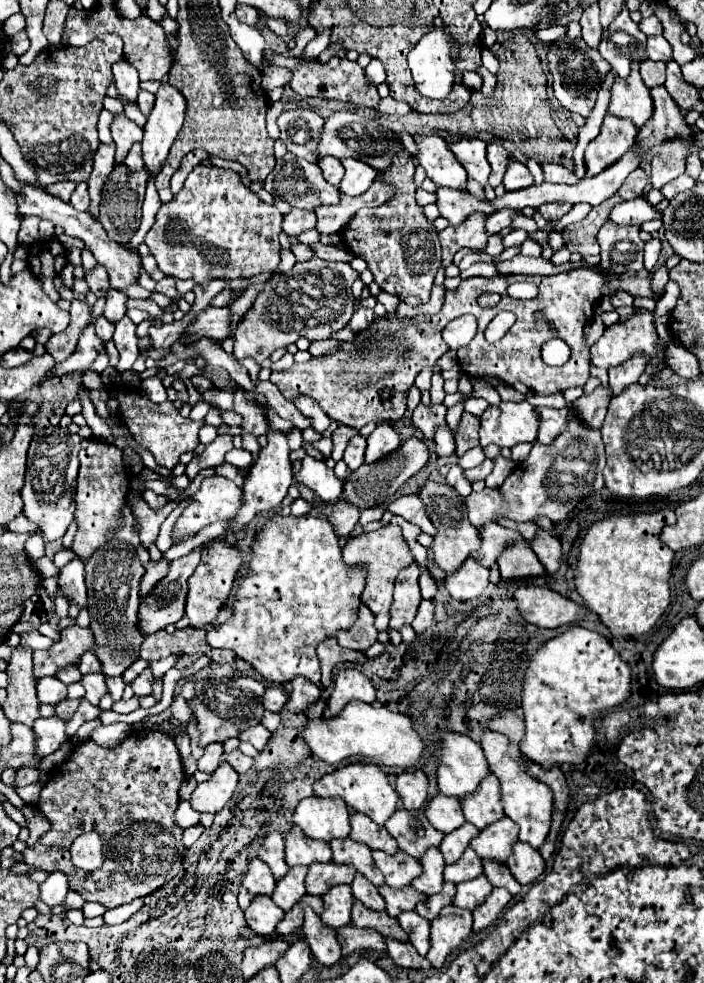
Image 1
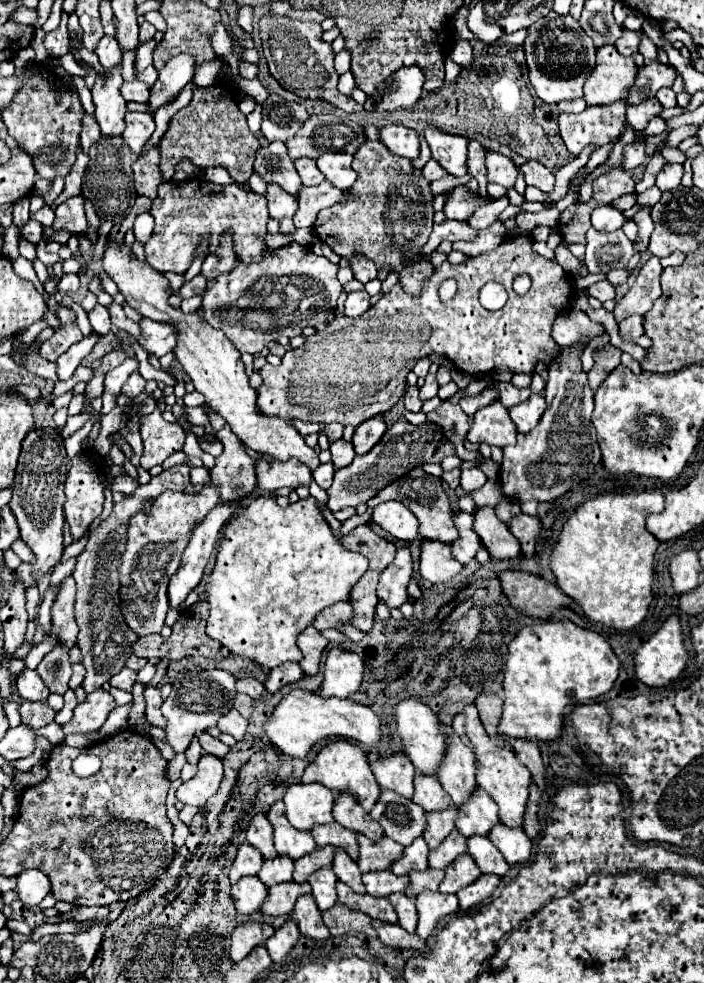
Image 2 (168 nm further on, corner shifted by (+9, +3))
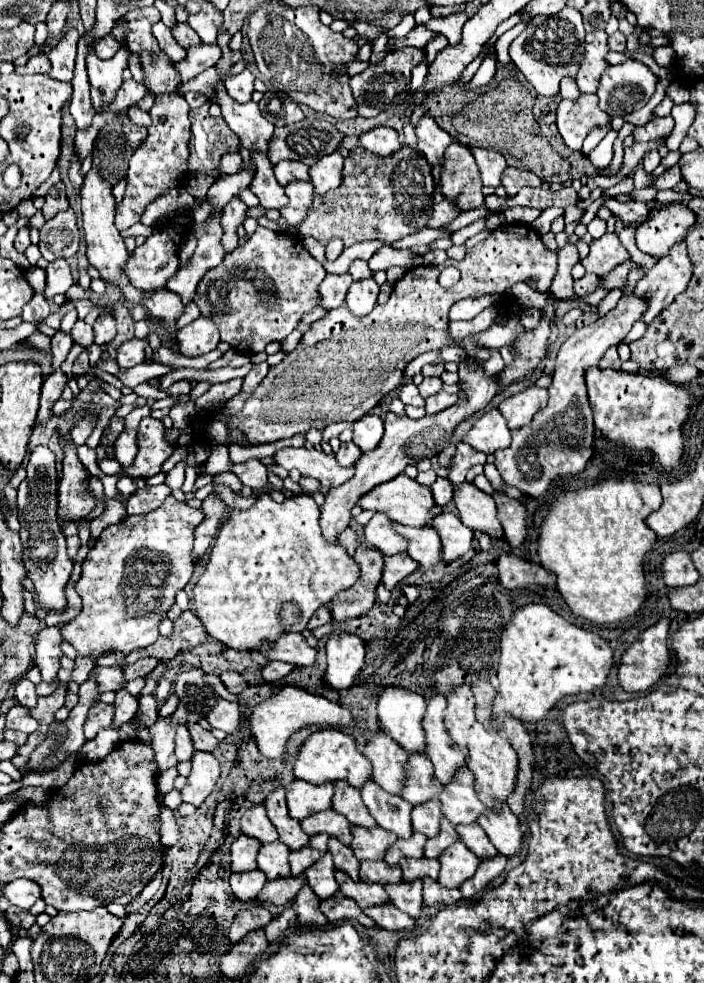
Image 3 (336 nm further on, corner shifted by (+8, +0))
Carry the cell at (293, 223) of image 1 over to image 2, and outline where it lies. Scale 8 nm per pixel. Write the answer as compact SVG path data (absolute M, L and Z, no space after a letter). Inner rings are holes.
M268 184L266 200L268 200L270 218L278 222L282 222L284 218L294 218L294 212L298 210L298 200L276 184Z

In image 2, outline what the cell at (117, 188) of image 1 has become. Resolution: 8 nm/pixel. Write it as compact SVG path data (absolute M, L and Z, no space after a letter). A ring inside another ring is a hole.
M112 138L112 142L98 142L90 148L90 164L82 182L82 196L92 200L92 206L100 220L118 224L134 206L134 200L138 198L138 194L134 192L134 174L130 172L134 160L136 156L130 152L130 148L126 148L122 138Z

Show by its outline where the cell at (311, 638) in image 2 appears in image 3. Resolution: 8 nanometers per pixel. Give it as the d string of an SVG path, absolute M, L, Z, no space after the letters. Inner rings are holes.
M287 633L281 635L271 647L259 647L259 653L267 661L287 661L293 665L313 665L317 651L307 645L307 641L301 637L301 633Z

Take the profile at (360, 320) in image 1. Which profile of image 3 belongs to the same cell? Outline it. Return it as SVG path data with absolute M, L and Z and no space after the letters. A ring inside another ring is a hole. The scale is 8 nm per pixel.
M373 277L353 281L347 291L347 305L349 305L351 313L367 315L375 307L377 295L379 295L379 285L375 283Z

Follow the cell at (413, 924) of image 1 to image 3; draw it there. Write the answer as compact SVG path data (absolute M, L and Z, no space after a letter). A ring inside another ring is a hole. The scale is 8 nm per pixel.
M415 879L415 883L395 883L385 887L391 903L395 903L401 911L409 913L413 919L419 917L423 907L423 885L421 879Z

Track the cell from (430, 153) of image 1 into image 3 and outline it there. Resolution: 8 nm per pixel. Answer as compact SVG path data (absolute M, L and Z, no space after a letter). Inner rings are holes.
M375 127L375 129L359 135L359 147L373 151L377 155L391 155L401 149L401 141L399 141L395 129Z

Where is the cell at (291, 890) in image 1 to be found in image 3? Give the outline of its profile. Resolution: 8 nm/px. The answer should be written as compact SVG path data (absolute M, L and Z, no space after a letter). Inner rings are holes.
M263 843L257 855L257 865L259 869L267 875L267 879L279 879L279 877L289 877L289 847L285 843Z

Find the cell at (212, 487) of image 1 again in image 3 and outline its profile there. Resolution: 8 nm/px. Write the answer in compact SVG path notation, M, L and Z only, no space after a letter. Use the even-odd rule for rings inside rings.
M169 495L159 509L147 515L127 515L123 521L103 529L83 563L83 575L77 583L83 609L61 629L63 639L77 651L71 681L79 685L87 681L99 655L115 651L127 655L157 641L159 621L175 603L175 593L193 575L191 543L193 529L201 519L201 509L191 509Z

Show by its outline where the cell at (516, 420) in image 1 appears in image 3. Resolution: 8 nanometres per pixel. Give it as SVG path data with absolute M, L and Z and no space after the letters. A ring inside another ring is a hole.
M499 409L487 411L483 417L475 421L475 425L463 437L463 443L471 445L475 451L485 455L495 453L497 449L505 449L511 445L511 431L507 427L505 417Z

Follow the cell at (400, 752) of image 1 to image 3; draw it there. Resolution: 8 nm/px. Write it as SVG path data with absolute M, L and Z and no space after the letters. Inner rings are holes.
M283 687L279 693L271 695L269 699L261 701L259 705L255 705L249 711L249 729L251 729L253 741L257 743L259 753L267 759L281 757L291 733L299 731L305 725L313 725L313 723L323 725L323 727L327 727L327 725L353 725L353 719L345 707L341 707L321 695L307 693L299 687Z

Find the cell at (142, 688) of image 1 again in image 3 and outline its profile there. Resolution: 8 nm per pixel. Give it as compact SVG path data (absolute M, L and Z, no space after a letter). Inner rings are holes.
M115 665L115 667L97 667L95 669L95 681L97 681L99 693L119 691L125 685L123 669L119 665Z

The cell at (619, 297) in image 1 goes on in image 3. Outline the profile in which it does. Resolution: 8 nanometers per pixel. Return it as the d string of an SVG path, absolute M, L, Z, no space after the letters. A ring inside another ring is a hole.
M585 273L581 279L575 279L573 291L575 291L577 295L587 295L587 293L591 293L591 291L597 289L597 283L599 283L599 279L597 279L595 275Z

